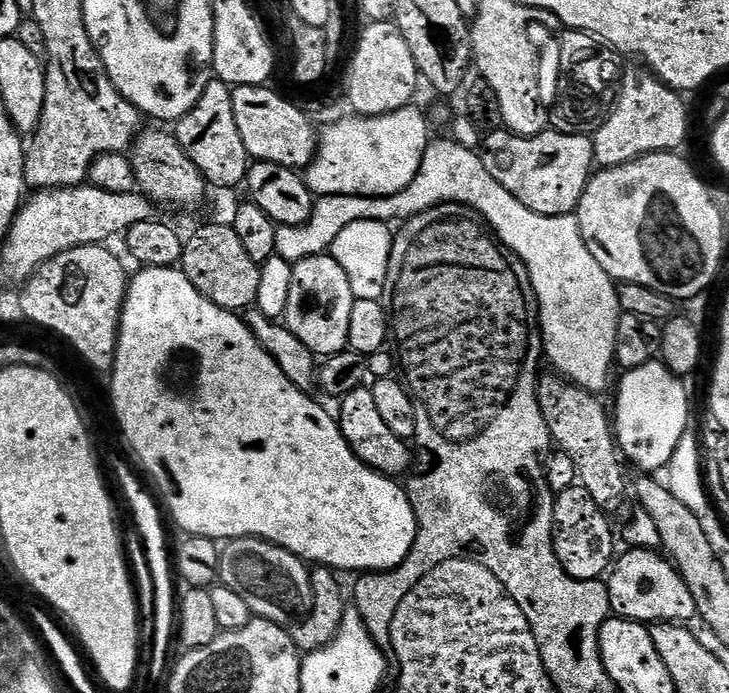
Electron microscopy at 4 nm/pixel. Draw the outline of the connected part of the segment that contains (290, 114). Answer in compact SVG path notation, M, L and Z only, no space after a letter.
M258 84L232 88L234 122L238 122L238 134L242 134L242 142L253 161L265 160L278 162L278 166L287 168L307 169L316 157L317 129L312 129L313 121L298 105L291 104L286 97L270 89Z

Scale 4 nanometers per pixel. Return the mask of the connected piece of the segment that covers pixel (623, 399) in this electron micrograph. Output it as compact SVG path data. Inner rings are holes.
M653 362L647 364L646 366L638 366L637 368L627 369L623 373L624 377L620 380L620 389L616 392L616 416L614 412L614 435L616 438L616 443L618 445L619 451L622 453L623 459L627 461L629 465L632 464L644 474L656 474L656 471L667 469L668 463L672 461L672 455L674 454L674 450L678 446L678 442L680 439L684 437L684 435L689 431L688 428L688 392L684 389L685 381L681 379L679 376L674 376L670 369L666 367L663 362Z

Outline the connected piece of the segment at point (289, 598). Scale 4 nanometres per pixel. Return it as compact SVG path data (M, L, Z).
M255 536L227 541L220 550L219 583L241 596L246 606L250 606L253 617L281 626L291 625L308 615L312 607L311 577L309 565L299 556Z

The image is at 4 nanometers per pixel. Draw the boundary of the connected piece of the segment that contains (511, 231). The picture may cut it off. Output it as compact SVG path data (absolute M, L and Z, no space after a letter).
M433 139L427 150L422 154L422 166L418 166L418 174L414 174L414 182L402 190L389 196L351 196L350 194L334 194L333 196L319 197L313 203L310 218L298 226L277 227L274 234L276 255L286 258L286 262L297 264L306 258L325 255L331 249L334 238L342 234L342 230L351 228L354 222L378 222L391 225L392 220L403 222L411 216L422 214L440 204L464 204L476 211L483 223L494 233L495 239L508 252L518 254L530 274L532 289L536 295L536 305L540 308L540 330L542 333L542 352L553 364L555 371L565 380L571 380L579 388L585 388L593 394L600 391L608 384L608 371L614 368L616 355L616 331L621 318L620 303L616 293L618 284L611 276L598 266L598 258L590 254L590 246L582 238L580 223L575 215L571 216L543 216L518 202L510 190L503 188L486 170L483 155L477 149L462 146L454 139Z

